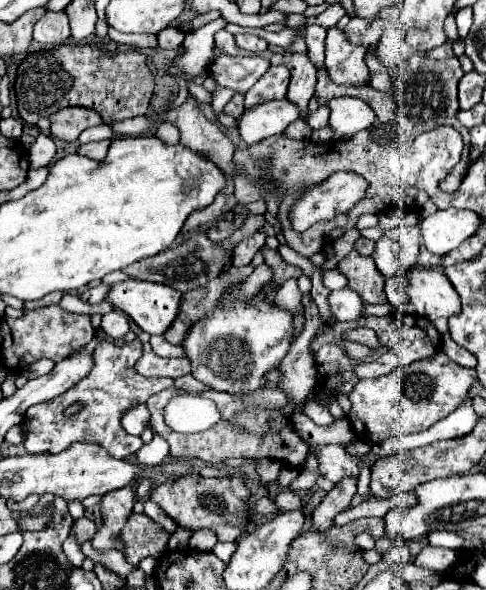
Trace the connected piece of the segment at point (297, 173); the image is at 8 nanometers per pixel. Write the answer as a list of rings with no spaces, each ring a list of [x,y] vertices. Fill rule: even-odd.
[[[422,52],[414,54],[406,60],[406,64],[394,74],[394,70],[390,70],[390,80],[392,80],[392,88],[388,92],[380,92],[376,88],[372,88],[370,84],[364,86],[342,86],[342,84],[334,84],[326,72],[326,68],[322,68],[318,72],[318,84],[316,84],[316,96],[318,100],[330,100],[336,96],[358,96],[364,102],[368,102],[368,106],[376,112],[376,124],[372,124],[368,130],[362,130],[360,134],[356,134],[350,140],[330,140],[324,144],[312,144],[310,139],[292,140],[286,134],[278,134],[278,136],[270,136],[254,146],[248,146],[244,150],[236,150],[234,152],[234,162],[238,166],[246,168],[246,174],[250,178],[254,178],[254,174],[260,176],[260,168],[266,174],[274,174],[274,178],[278,178],[282,182],[284,188],[284,200],[280,206],[280,214],[278,220],[282,224],[286,242],[292,250],[296,250],[302,256],[312,256],[316,252],[320,252],[326,244],[330,244],[332,240],[338,240],[344,232],[356,228],[356,220],[362,214],[380,214],[384,210],[402,206],[407,210],[413,209],[414,204],[413,189],[416,186],[410,186],[400,172],[400,162],[402,162],[402,154],[404,150],[408,150],[412,146],[414,138],[426,130],[434,130],[438,126],[444,126],[444,122],[450,122],[455,130],[457,130],[464,142],[464,148],[460,162],[450,171],[449,175],[440,183],[443,191],[452,193],[456,191],[470,164],[470,133],[457,120],[456,114],[460,110],[458,104],[458,82],[464,76],[460,62],[456,56],[448,58],[448,60],[432,60],[426,58]],[[334,172],[356,172],[362,178],[366,178],[368,182],[368,190],[366,196],[354,204],[352,210],[348,210],[346,214],[340,214],[328,222],[318,222],[314,226],[310,226],[306,232],[294,232],[292,224],[290,224],[290,208],[288,208],[288,198],[292,196],[292,192],[296,194],[296,202],[300,198],[300,190],[308,190],[310,186],[324,182],[326,178],[330,178]]]

